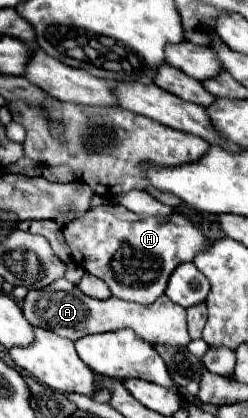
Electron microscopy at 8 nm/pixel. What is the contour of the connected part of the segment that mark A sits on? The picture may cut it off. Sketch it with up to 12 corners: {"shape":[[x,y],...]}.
{"shape":[[61,278],[31,290],[31,326],[79,340],[133,328],[149,344],[185,346],[185,308],[95,300]]}

